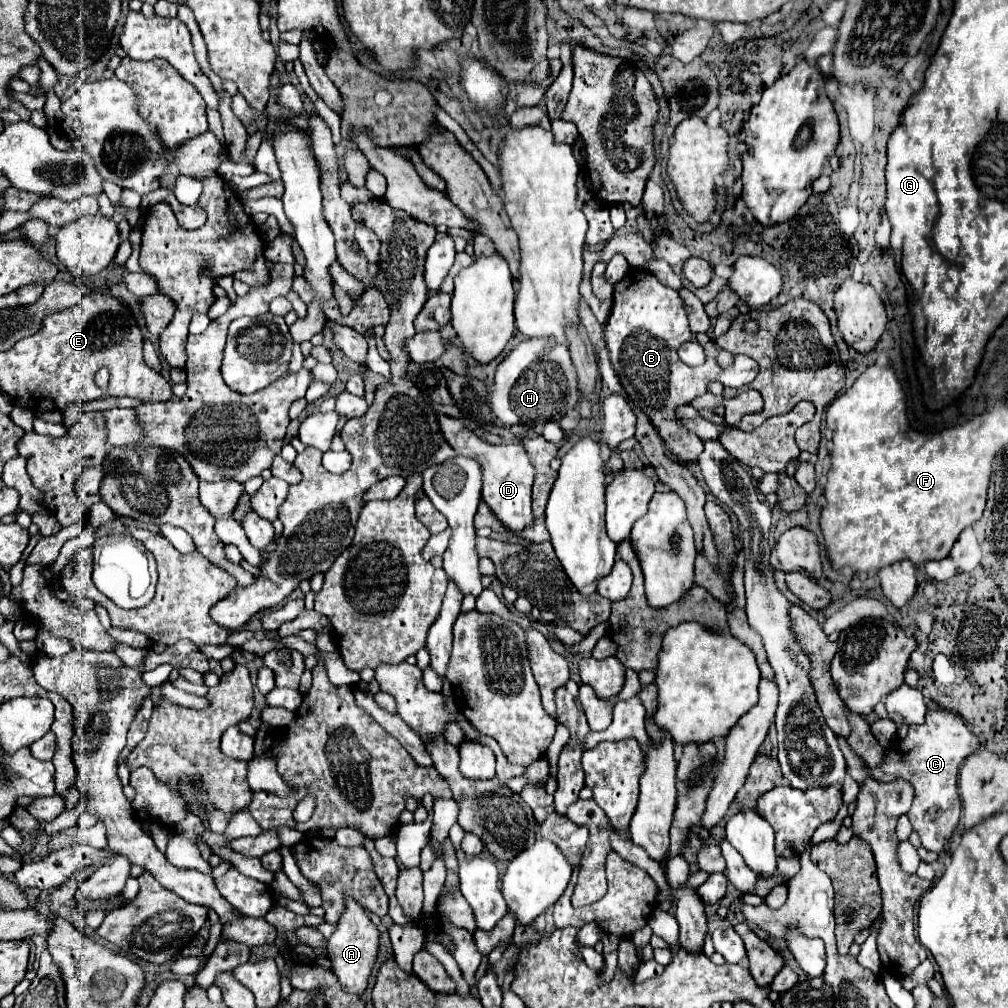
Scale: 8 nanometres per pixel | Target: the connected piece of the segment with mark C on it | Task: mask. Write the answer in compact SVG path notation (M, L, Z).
M937 709L927 711L923 725L915 725L915 747L911 751L897 753L895 749L887 751L887 759L879 769L883 773L893 775L895 779L909 781L917 795L914 796L913 805L908 811L908 818L913 831L919 835L923 847L927 851L941 853L945 847L945 839L949 841L953 829L961 817L961 801L957 793L957 773L961 761L979 749L979 737L971 733L965 721L951 711Z

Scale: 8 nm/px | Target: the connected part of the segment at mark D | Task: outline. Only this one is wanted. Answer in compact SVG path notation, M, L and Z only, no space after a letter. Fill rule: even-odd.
M439 417L439 425L443 431L443 437L459 455L475 457L481 463L483 501L493 511L493 515L499 519L499 523L505 525L505 529L511 533L521 533L523 529L533 525L531 485L535 477L535 467L531 465L531 459L527 457L527 451L523 449L523 445L513 445L513 443L511 445L489 445L481 441L473 431L469 431L461 419Z

